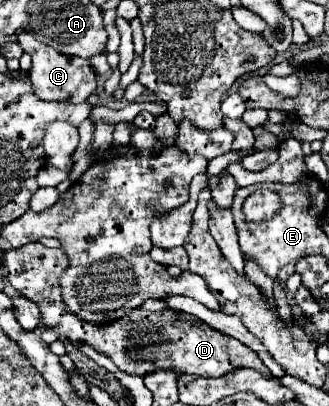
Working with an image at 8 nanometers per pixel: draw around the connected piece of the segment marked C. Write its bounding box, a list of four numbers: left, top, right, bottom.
[18,31,96,103]

